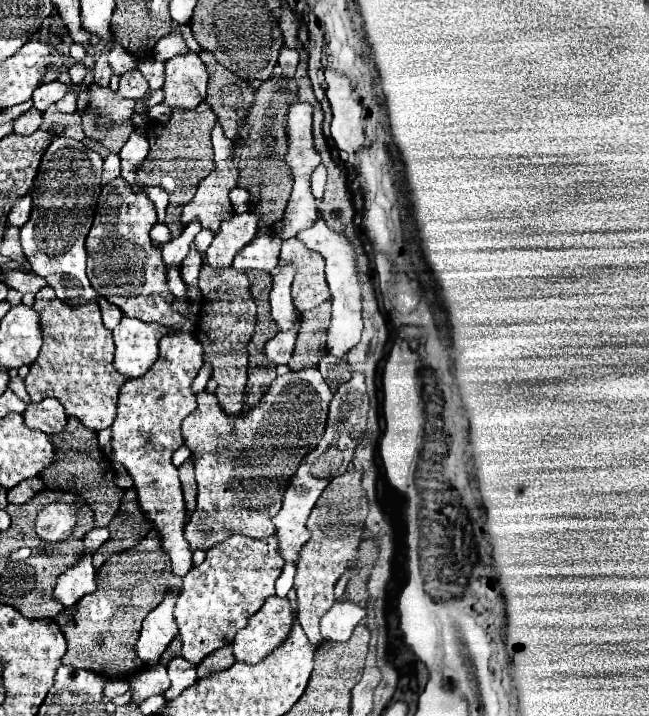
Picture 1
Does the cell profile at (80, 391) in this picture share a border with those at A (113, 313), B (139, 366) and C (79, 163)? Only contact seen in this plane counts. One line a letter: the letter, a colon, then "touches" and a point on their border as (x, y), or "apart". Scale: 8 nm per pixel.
A: touches (101, 317)
B: touches (113, 358)
C: touches (55, 294)

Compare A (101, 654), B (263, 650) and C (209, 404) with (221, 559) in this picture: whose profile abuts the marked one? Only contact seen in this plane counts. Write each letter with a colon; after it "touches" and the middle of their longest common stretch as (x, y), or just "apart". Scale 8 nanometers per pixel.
A: touches (181, 584)
B: touches (248, 617)
C: touches (240, 534)

